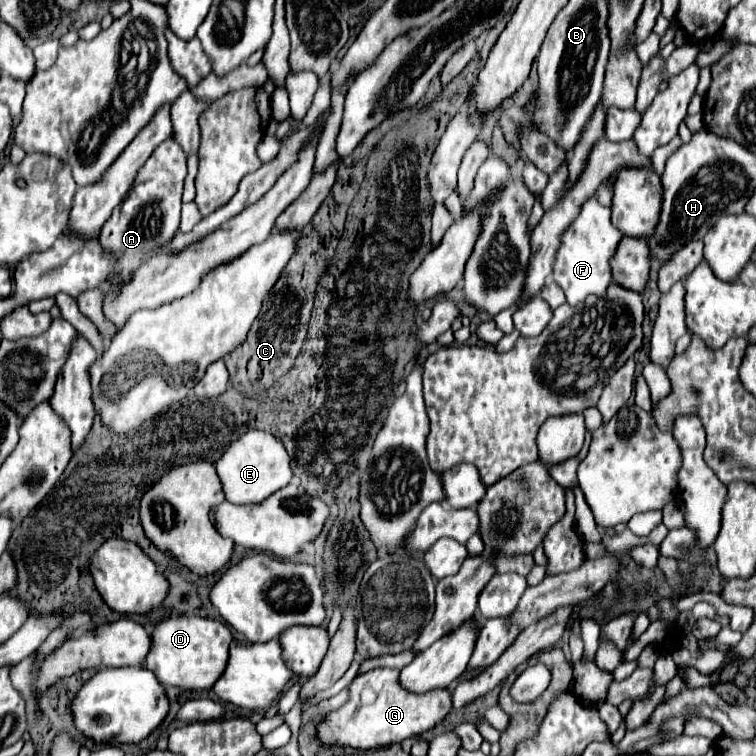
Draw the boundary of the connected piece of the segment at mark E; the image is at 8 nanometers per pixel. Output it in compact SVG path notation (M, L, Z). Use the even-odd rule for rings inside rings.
M246 431L240 435L228 449L226 453L218 459L216 463L218 477L224 485L226 499L230 503L262 503L266 501L274 491L286 487L292 479L292 469L290 469L290 455L286 453L282 441L274 437L268 431Z

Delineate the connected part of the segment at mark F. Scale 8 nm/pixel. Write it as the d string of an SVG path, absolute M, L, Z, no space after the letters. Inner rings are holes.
M590 197L576 221L562 235L562 247L554 263L554 281L564 289L570 305L582 303L588 295L606 295L606 287L612 283L610 259L622 241L622 231L618 231L610 221L610 209L600 205L596 197Z

